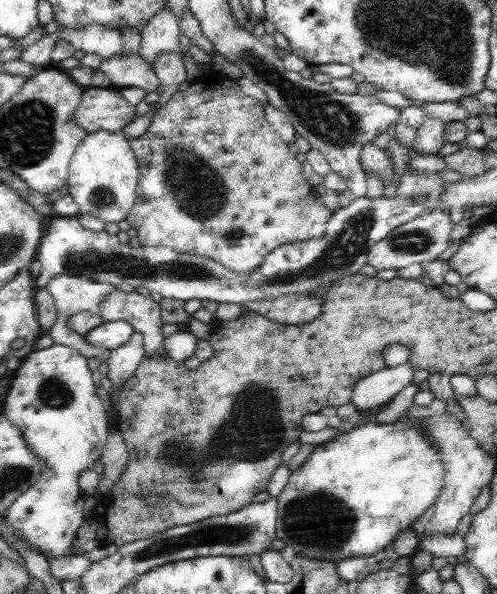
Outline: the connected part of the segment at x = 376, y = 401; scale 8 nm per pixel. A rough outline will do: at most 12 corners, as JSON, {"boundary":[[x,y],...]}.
{"boundary":[[409,362],[371,373],[353,387],[360,410],[389,403],[413,382]]}

